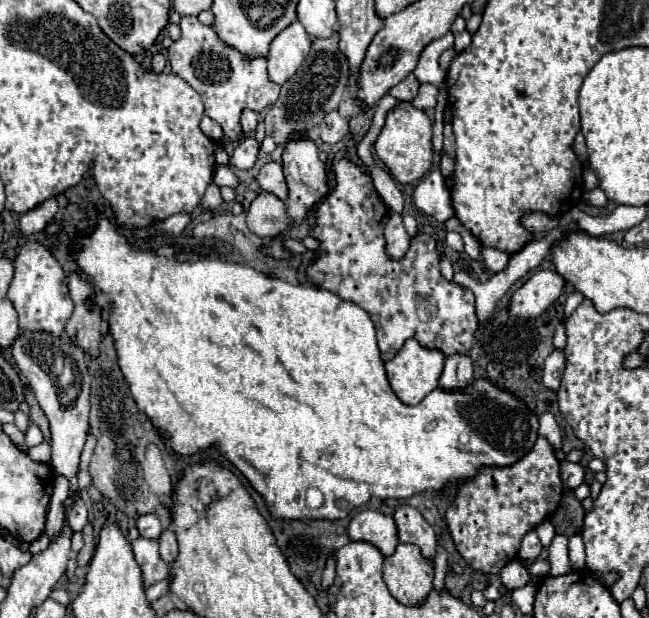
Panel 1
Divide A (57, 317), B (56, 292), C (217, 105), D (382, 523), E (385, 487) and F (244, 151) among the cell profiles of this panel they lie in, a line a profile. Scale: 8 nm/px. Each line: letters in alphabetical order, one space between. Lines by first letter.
A B
C
D
E
F

